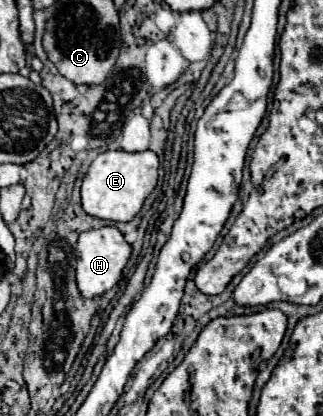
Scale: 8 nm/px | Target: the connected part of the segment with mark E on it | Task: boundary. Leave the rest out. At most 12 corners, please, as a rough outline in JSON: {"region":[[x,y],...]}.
{"region":[[154,151],[100,153],[82,207],[130,221],[158,181]]}

